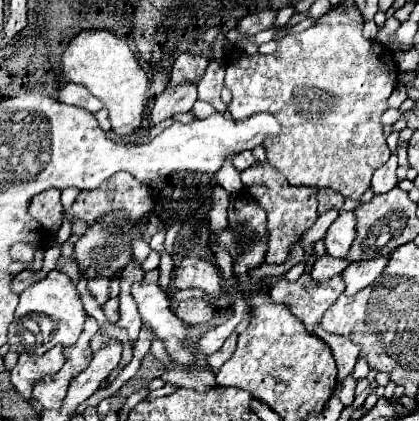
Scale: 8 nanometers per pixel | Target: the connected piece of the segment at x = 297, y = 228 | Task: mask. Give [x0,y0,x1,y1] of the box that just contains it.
[241,162,317,264]

